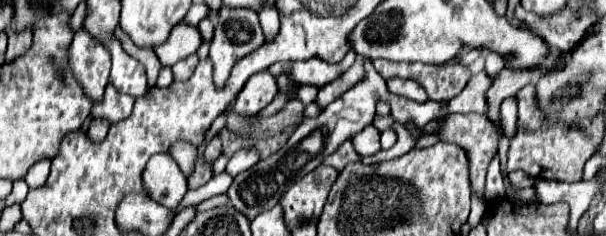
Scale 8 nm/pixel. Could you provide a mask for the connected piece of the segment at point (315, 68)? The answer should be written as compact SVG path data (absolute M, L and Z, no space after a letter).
M352 51L338 65L328 65L320 59L294 61L292 63L292 77L296 79L296 83L308 83L308 85L324 87L326 83L338 79L354 61L356 61L356 53L352 53Z

